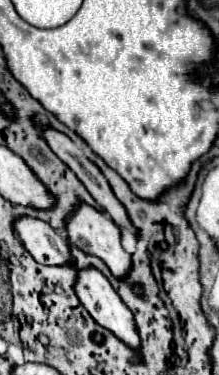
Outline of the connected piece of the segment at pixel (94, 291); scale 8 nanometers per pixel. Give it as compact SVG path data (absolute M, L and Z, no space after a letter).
M79 269L73 283L73 291L79 297L81 305L99 325L115 333L129 347L139 345L139 335L131 311L125 307L125 303L119 299L119 295L99 269Z

